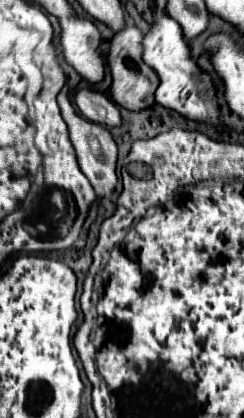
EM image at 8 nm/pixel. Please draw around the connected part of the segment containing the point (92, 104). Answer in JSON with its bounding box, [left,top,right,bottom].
[74,86,122,126]

